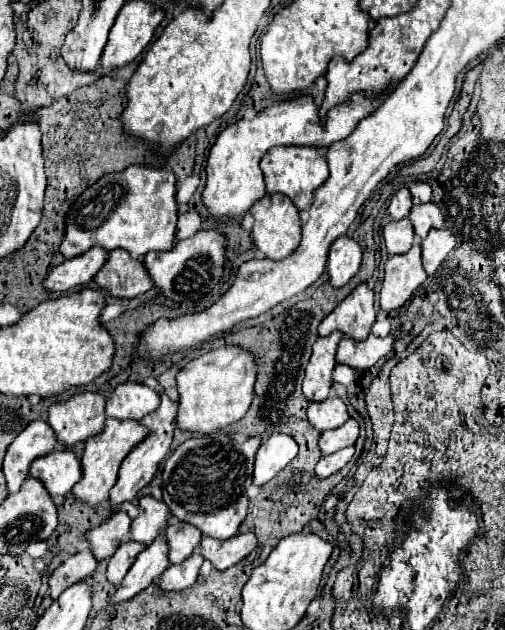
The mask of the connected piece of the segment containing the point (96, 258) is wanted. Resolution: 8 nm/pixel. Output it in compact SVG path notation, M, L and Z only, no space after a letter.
M90 248L80 258L70 258L64 264L56 266L46 278L46 288L52 292L68 292L76 286L88 284L98 270L106 264L108 252L104 248Z

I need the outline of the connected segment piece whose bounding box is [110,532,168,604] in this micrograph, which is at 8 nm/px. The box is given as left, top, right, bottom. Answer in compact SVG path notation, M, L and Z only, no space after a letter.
M160 532L158 538L138 554L136 562L132 564L132 568L128 570L120 586L116 586L116 590L112 592L110 604L126 602L136 594L140 594L144 588L148 588L150 584L156 584L158 576L166 568L168 568L166 538L164 538L164 532Z

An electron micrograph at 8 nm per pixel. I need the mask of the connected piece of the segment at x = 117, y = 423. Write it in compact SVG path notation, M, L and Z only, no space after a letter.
M108 418L104 432L86 440L86 450L84 450L84 456L82 456L84 476L74 486L74 490L72 490L74 496L84 500L84 502L88 502L90 506L98 506L100 502L106 502L110 488L118 480L118 468L120 468L122 460L126 458L126 454L134 446L138 446L146 438L146 434L150 434L150 430L146 426L142 426L140 422L136 422L136 420L114 420L114 418Z

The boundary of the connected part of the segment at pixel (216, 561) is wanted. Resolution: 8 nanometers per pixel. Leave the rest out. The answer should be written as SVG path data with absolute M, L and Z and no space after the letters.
M252 532L236 534L228 540L216 540L204 536L200 542L200 554L214 564L216 570L226 570L238 564L256 548L256 536Z

